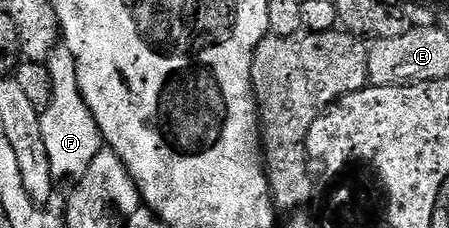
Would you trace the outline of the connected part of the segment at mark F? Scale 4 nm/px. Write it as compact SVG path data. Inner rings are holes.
M65 43L59 44L48 62L50 75L50 99L41 110L44 151L48 151L48 163L55 182L77 182L84 176L92 159L104 148L102 133L98 130L92 111L86 106L84 95L76 75L76 59Z

